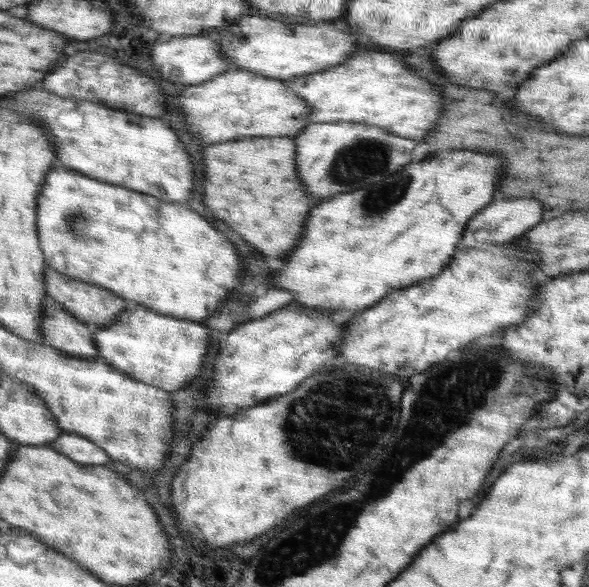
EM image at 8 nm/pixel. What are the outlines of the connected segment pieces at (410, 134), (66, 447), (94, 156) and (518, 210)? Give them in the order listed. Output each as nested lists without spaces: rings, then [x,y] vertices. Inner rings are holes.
[[[364,50],[354,54],[344,64],[326,68],[322,72],[294,76],[288,81],[288,85],[312,109],[308,124],[336,121],[368,123],[382,127],[394,135],[420,141],[434,132],[434,128],[438,124],[438,116],[444,112],[444,95],[440,93],[438,96],[438,88],[434,84],[430,84],[428,79],[424,80],[420,73],[412,71],[400,56],[392,56],[392,53],[384,51],[367,52]]]
[[[62,432],[56,440],[47,443],[50,448],[58,450],[60,454],[68,456],[70,460],[76,460],[80,464],[107,465],[111,464],[110,456],[98,445],[88,438],[74,434]]]
[[[40,88],[16,94],[16,98],[12,100],[16,102],[18,110],[26,110],[28,116],[36,116],[44,130],[52,132],[48,135],[54,138],[52,143],[56,151],[56,166],[82,173],[99,181],[104,180],[110,184],[131,188],[136,192],[152,194],[168,202],[184,202],[192,198],[196,164],[190,157],[186,144],[180,141],[176,131],[166,125],[164,120],[74,98],[64,100],[64,98],[48,96]]]
[[[516,197],[509,199],[495,199],[488,206],[484,206],[481,212],[478,212],[472,218],[462,236],[460,250],[469,248],[484,248],[490,243],[510,243],[528,233],[542,222],[542,216],[545,214],[540,199],[536,197]],[[498,200],[498,202],[496,202]]]

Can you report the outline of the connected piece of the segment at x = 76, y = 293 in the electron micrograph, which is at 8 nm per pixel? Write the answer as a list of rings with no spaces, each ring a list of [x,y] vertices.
[[[48,266],[44,268],[44,275],[47,296],[63,304],[72,316],[92,328],[112,324],[127,308],[125,299],[108,291],[106,288],[69,278]]]

